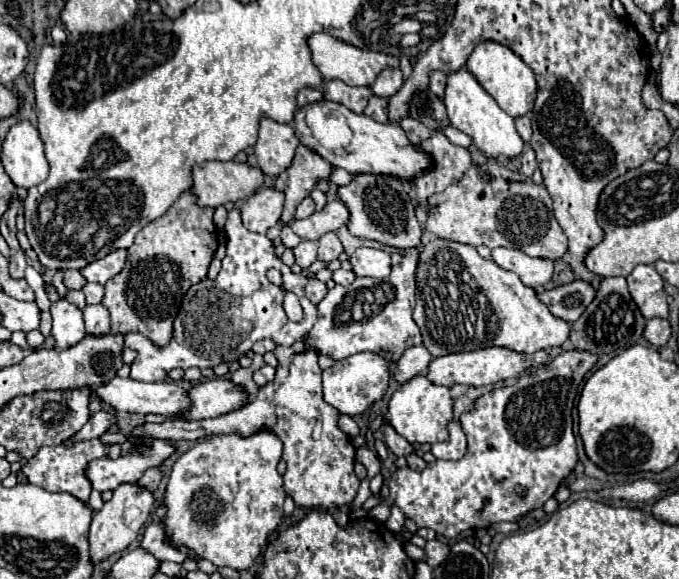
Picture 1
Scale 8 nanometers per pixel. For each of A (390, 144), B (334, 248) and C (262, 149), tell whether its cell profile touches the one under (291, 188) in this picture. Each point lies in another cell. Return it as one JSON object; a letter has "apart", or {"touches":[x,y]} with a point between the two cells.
{"A":{"touches":[317,154]},"B":"apart","C":{"touches":[290,164]}}

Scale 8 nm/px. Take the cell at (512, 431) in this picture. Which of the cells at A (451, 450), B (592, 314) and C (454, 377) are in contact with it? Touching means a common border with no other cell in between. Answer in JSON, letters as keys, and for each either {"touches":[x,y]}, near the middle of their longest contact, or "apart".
{"A":{"touches":[467,445]},"B":{"touches":[584,350]},"C":{"touches":[519,375]}}

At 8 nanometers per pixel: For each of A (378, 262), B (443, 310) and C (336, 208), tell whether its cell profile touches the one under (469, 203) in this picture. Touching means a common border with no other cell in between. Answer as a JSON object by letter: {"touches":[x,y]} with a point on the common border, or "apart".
{"A":"apart","B":{"touches":[456,241]},"C":"apart"}

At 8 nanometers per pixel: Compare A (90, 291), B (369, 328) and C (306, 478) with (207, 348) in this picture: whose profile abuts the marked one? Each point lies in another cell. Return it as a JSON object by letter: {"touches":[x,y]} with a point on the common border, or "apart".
{"A":"apart","B":{"touches":[315,321]},"C":{"touches":[293,343]}}

